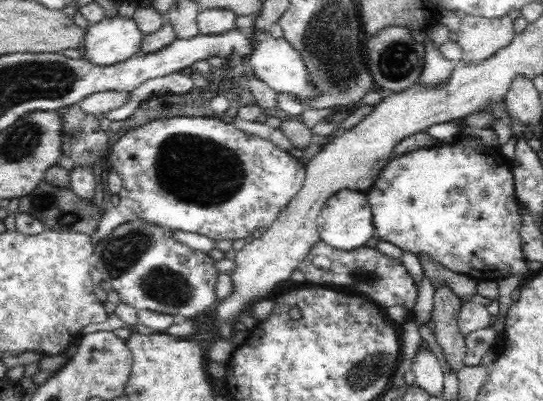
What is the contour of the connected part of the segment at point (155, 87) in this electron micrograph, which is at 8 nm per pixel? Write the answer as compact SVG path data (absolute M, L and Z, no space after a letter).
M172 72L165 76L159 76L157 78L150 78L131 90L131 98L125 106L117 110L110 111L103 115L112 121L127 120L137 108L139 104L149 98L153 98L155 95L171 94L183 94L189 92L193 88L193 80L190 74L182 74L181 72Z

